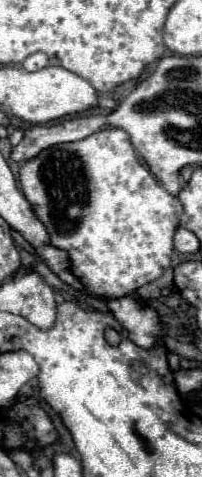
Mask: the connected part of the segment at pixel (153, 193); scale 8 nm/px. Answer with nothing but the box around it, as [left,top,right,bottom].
[20,128,182,298]

